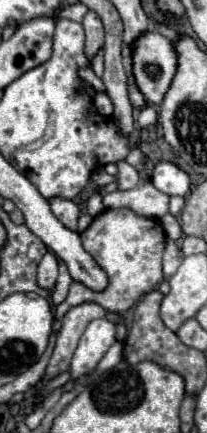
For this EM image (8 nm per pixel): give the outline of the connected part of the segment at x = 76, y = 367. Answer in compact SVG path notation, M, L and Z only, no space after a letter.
M101 318L89 322L85 328L79 346L73 354L71 362L71 378L81 378L93 372L99 364L99 360L105 356L105 352L115 342L115 324Z

